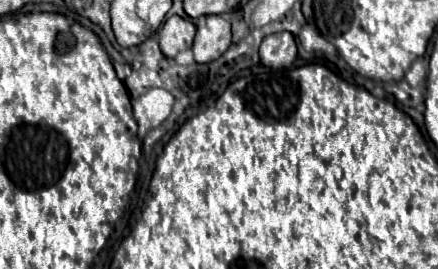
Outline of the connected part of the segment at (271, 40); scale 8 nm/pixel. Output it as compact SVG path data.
M279 32L279 34L265 36L259 48L259 54L261 54L263 66L291 68L297 58L297 44L295 44L293 34Z

